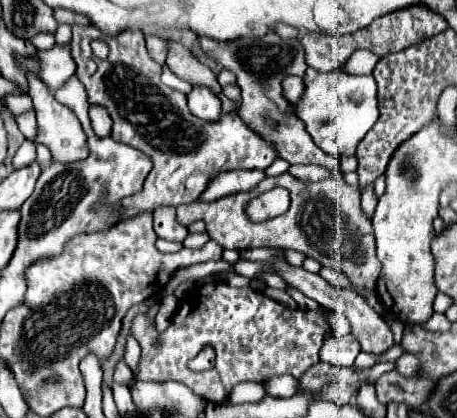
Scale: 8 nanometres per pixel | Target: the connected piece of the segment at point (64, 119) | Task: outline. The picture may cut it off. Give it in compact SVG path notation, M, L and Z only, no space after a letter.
M31 78L29 96L33 100L33 110L35 110L35 118L37 118L37 136L33 138L33 142L35 144L45 144L51 150L51 154L53 154L51 162L71 164L71 162L85 160L89 156L87 138L85 138L75 114L71 110L67 110L67 106L59 104L55 100L53 92L47 88L47 84L41 82L39 78Z

